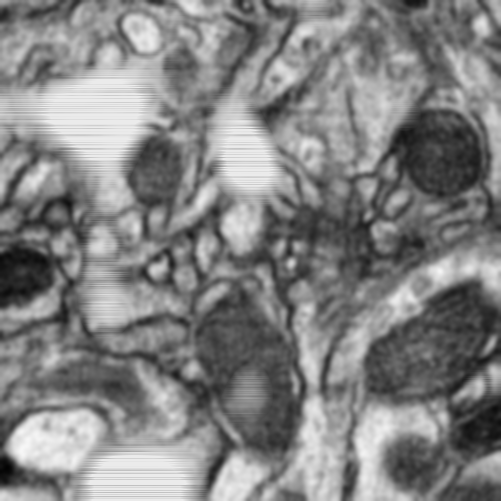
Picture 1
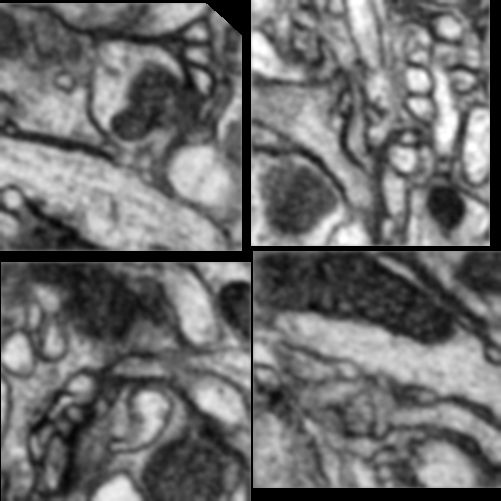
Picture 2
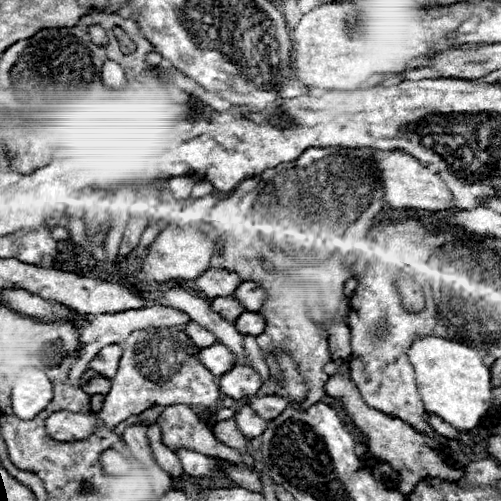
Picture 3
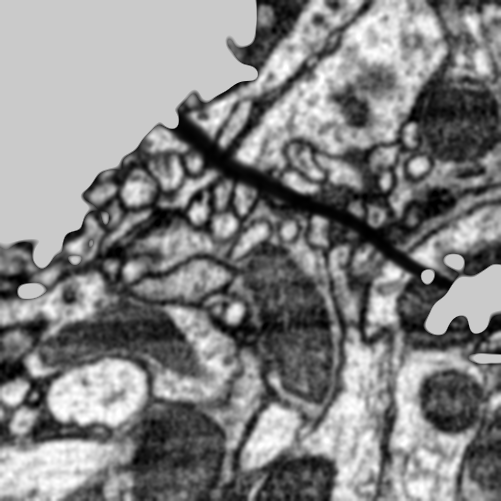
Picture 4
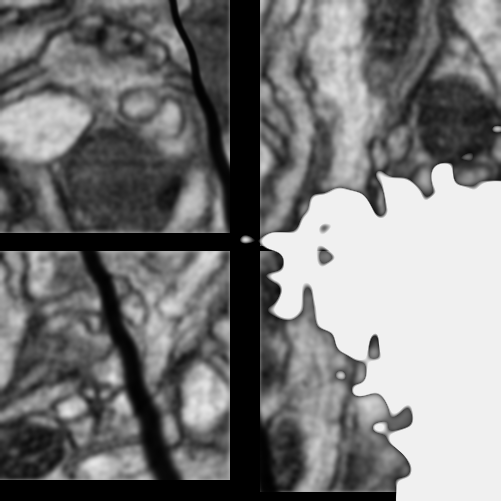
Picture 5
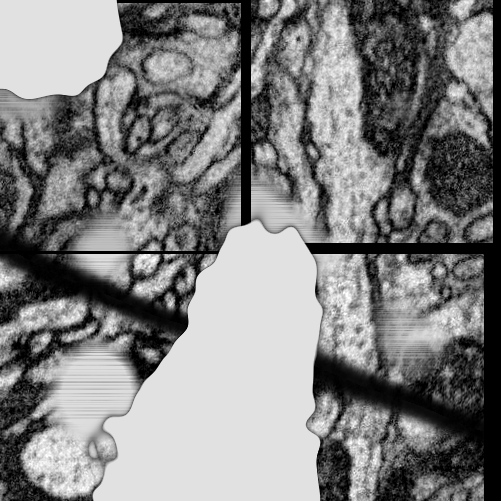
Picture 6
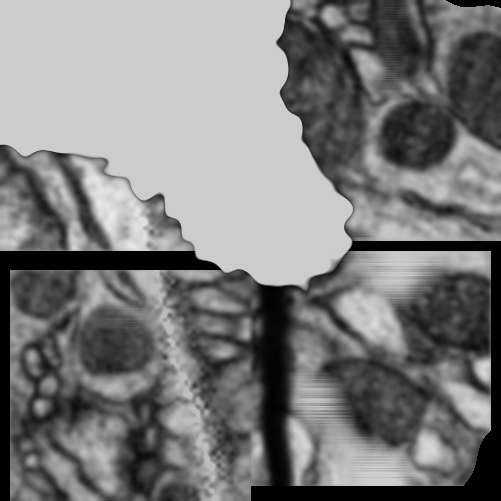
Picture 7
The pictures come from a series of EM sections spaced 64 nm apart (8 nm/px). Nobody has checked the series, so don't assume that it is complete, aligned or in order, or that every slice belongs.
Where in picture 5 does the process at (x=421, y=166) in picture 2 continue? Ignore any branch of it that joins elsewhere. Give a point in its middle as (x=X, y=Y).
(x=80, y=431)

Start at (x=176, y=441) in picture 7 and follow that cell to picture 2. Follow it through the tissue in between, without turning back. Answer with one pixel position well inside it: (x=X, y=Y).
(x=404, y=159)

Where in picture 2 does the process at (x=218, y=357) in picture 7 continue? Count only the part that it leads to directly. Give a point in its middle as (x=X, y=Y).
(x=463, y=79)

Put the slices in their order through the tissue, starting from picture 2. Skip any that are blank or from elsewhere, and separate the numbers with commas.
2, 6, 5, 3, 1, 4, 7

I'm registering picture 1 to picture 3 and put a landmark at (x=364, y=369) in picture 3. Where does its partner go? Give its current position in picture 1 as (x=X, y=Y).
(x=83, y=361)

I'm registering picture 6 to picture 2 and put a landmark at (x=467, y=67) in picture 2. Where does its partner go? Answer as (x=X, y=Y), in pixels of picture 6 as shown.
(x=177, y=301)

